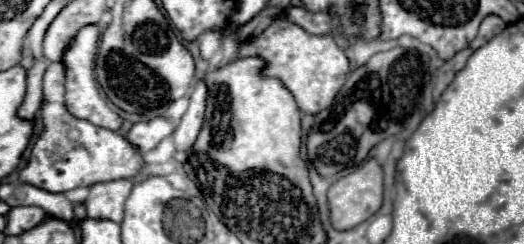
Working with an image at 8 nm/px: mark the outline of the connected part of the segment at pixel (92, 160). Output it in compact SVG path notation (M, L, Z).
M50 63L44 73L44 107L42 131L32 147L28 165L20 171L20 179L50 193L64 193L76 187L90 187L102 181L122 177L136 177L144 167L144 159L134 145L116 131L96 127L88 121L76 119L64 107L64 65Z

